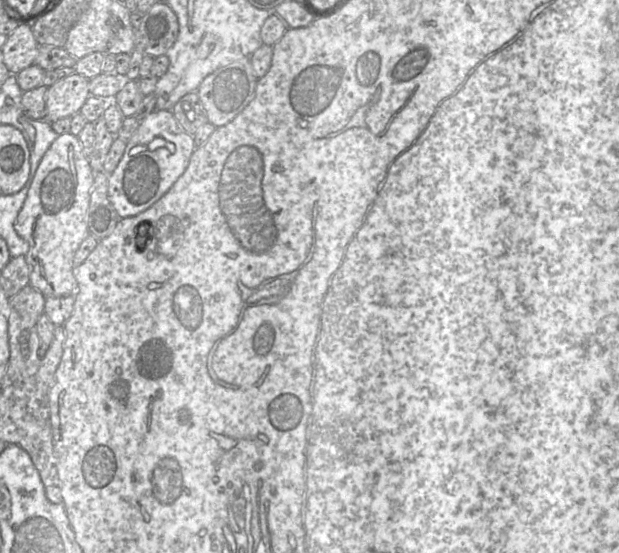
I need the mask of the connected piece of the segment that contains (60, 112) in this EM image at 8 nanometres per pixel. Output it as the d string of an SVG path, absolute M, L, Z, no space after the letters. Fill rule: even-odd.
M74 73L49 86L45 94L45 120L54 122L80 113L80 109L90 96L89 80Z

